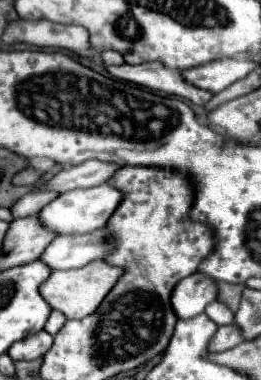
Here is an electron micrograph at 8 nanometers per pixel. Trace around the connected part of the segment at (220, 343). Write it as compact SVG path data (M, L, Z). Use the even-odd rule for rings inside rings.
M223 325L219 327L219 331L215 333L209 349L213 353L219 353L219 351L227 351L227 349L233 349L235 345L243 343L243 337L241 337L241 331L237 331L237 325Z

